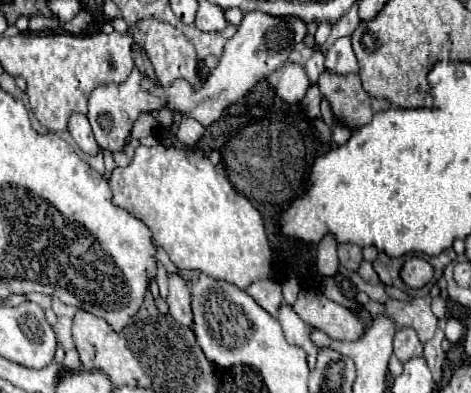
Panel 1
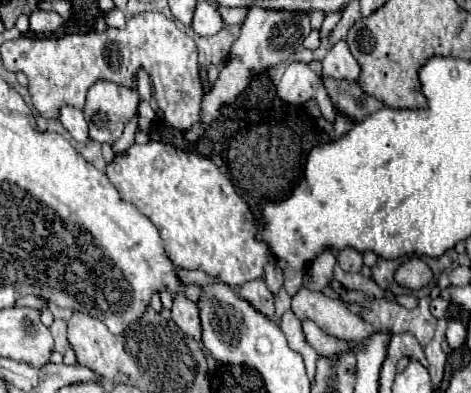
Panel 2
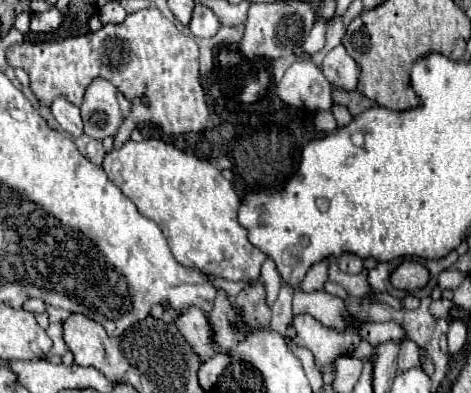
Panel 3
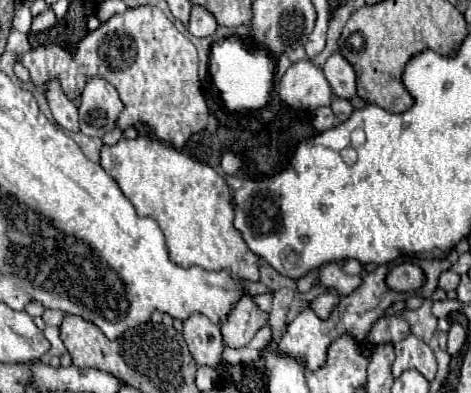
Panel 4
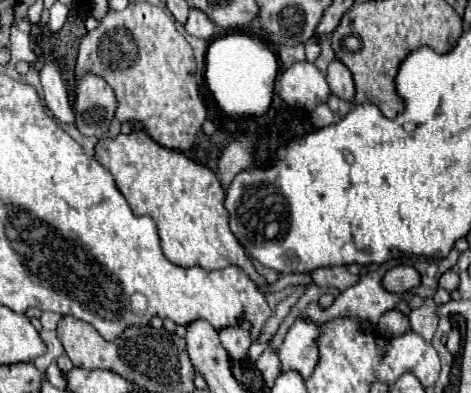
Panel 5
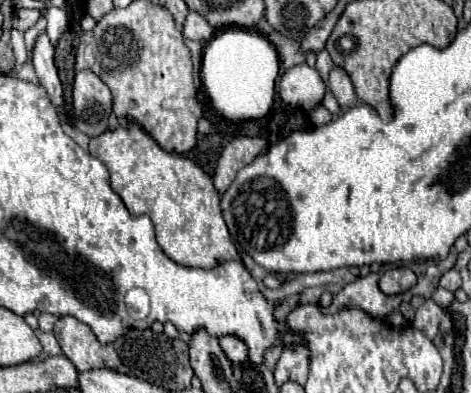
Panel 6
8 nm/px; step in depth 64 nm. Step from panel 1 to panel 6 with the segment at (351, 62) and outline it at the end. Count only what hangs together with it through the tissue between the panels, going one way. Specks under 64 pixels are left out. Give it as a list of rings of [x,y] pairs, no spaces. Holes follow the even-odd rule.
[[[334,66],[334,68],[330,70],[328,88],[330,88],[330,92],[336,96],[336,100],[338,100],[338,104],[340,104],[342,110],[348,110],[348,108],[352,108],[352,106],[358,104],[358,98],[356,98],[356,92],[354,92],[352,80],[350,80],[350,76],[346,74],[344,68]]]

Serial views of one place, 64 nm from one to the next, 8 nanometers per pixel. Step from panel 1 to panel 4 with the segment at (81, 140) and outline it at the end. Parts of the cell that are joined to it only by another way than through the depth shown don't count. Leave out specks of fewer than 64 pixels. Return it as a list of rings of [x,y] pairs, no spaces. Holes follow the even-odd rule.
[[[56,80],[48,82],[48,92],[46,92],[50,110],[54,120],[68,132],[78,132],[78,108],[64,96],[60,84]]]

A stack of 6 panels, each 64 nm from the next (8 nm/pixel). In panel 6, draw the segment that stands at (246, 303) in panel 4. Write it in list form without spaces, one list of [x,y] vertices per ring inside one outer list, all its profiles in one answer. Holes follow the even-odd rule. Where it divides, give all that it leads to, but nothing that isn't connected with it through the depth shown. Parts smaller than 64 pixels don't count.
[[[226,334],[226,336],[220,336],[220,346],[222,350],[226,352],[226,356],[234,362],[234,364],[240,364],[248,358],[248,346],[244,344],[244,340],[240,340],[238,336],[234,334]]]

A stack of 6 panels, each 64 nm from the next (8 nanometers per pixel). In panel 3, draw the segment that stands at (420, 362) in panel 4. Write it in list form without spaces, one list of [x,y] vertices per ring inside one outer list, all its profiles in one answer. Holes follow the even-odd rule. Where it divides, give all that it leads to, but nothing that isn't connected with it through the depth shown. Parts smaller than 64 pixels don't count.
[[[412,340],[402,342],[400,354],[398,354],[398,368],[404,372],[408,368],[420,366],[420,356],[426,356],[426,352],[418,344],[414,344]]]

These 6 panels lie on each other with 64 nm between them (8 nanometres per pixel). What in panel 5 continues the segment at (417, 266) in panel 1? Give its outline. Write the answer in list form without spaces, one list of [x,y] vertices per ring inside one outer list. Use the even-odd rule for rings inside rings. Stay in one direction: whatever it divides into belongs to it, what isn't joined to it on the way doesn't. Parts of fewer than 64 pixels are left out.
[[[398,264],[394,268],[390,268],[382,280],[384,288],[388,288],[390,292],[408,292],[416,286],[420,286],[420,274],[416,268],[406,266],[406,264]]]

